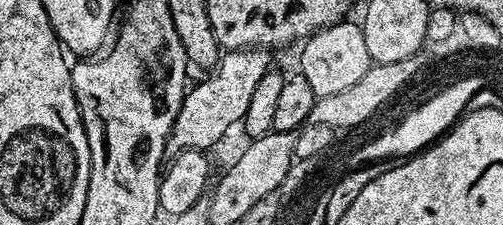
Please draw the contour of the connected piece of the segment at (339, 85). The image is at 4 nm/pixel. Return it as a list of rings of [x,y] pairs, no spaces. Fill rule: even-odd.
[[[344,20],[329,26],[319,33],[311,35],[302,43],[303,51],[299,54],[299,66],[302,76],[309,80],[309,88],[313,88],[316,98],[333,96],[337,92],[357,84],[361,76],[373,65],[369,56],[369,48],[365,48],[363,27],[358,21]]]

